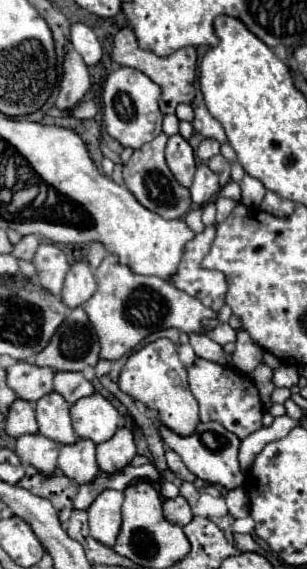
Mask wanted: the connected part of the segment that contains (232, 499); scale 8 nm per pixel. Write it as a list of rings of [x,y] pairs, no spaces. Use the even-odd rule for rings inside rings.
[[[238,486],[238,488],[230,490],[230,492],[226,494],[226,506],[228,506],[228,512],[230,512],[234,518],[244,518],[244,516],[248,516],[248,512],[250,512],[250,500],[248,500],[246,488],[244,488],[244,486]]]

